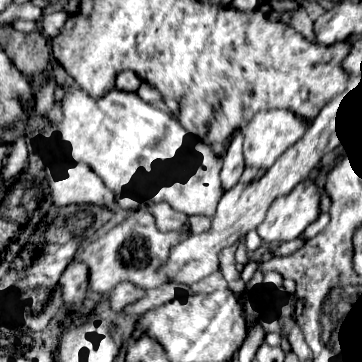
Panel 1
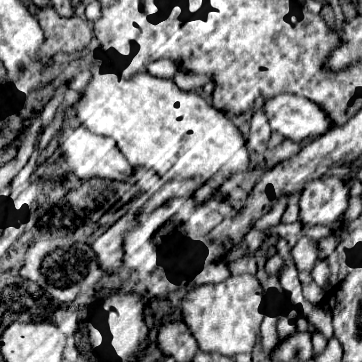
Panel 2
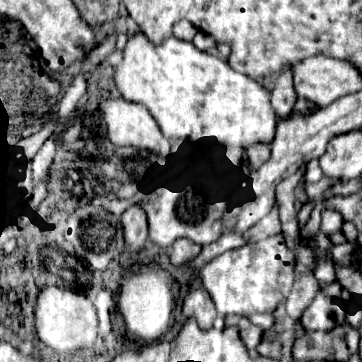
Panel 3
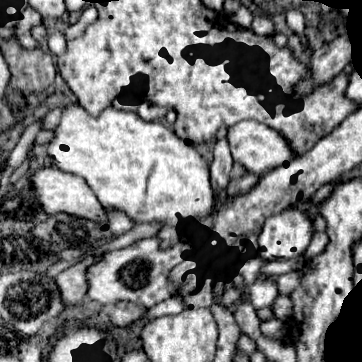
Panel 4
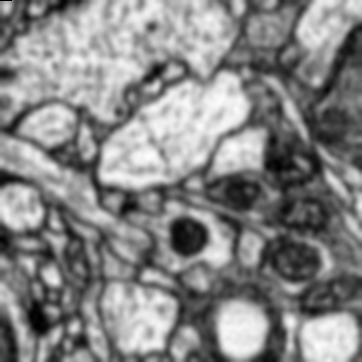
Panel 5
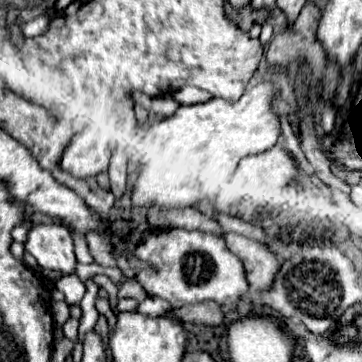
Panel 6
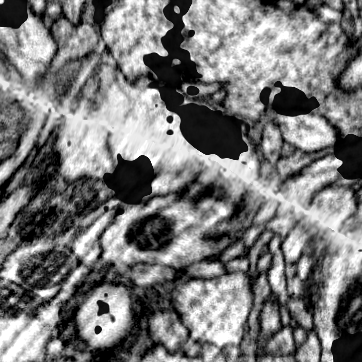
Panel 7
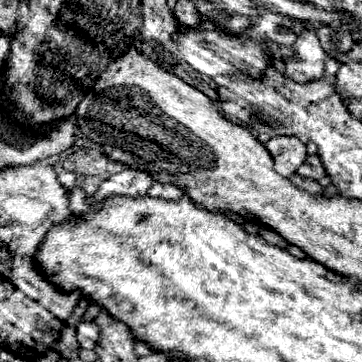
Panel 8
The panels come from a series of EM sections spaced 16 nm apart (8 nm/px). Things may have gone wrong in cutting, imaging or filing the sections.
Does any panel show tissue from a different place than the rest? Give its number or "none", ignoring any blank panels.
8

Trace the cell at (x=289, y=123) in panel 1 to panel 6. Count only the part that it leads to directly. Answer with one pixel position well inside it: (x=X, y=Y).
(x=86, y=156)

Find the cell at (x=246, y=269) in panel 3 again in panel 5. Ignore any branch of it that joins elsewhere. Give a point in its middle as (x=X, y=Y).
(x=139, y=321)

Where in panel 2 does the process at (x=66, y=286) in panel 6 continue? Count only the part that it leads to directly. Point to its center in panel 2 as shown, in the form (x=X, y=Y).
(x=305, y=252)

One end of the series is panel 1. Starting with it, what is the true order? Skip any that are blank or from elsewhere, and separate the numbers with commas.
1, 3, 5, 4, 2, 7, 6

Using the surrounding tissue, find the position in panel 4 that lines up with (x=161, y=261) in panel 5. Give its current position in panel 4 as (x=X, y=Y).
(x=159, y=294)

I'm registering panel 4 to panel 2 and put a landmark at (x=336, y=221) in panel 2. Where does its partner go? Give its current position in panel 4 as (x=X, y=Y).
(x=299, y=257)

